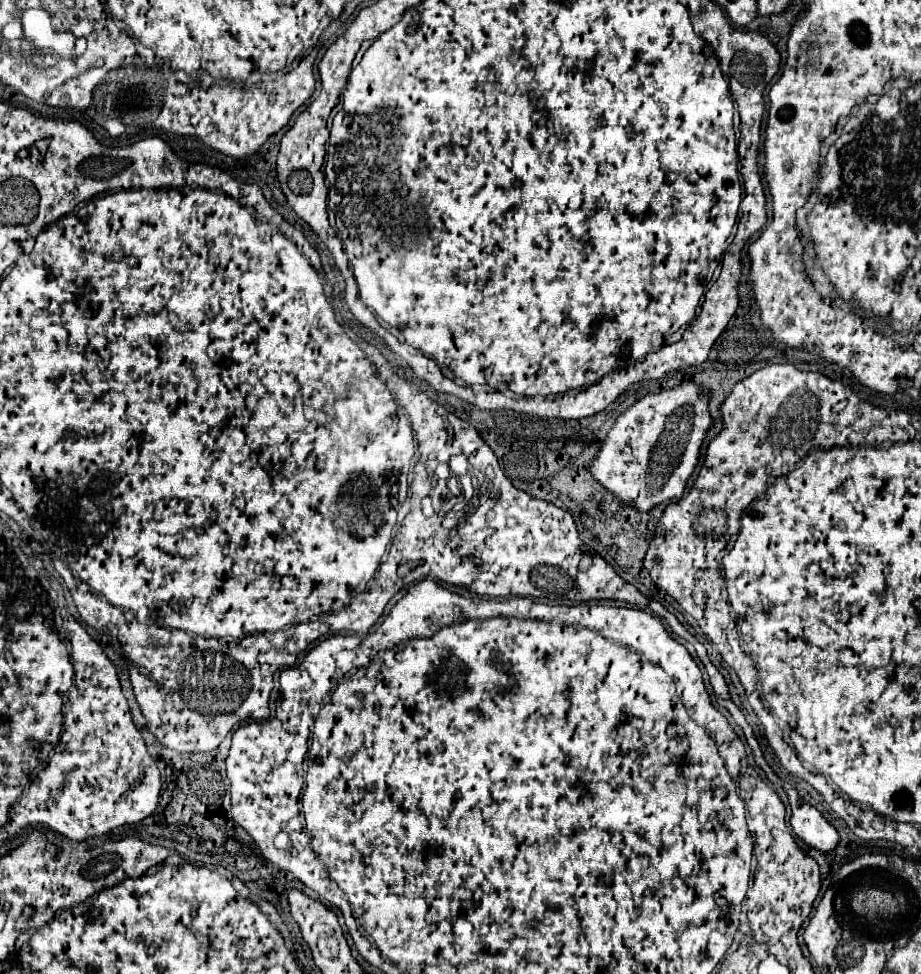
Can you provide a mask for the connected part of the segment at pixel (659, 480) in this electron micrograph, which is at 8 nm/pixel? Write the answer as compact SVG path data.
M688 379L678 387L644 395L616 419L588 471L620 505L634 505L642 513L658 503L682 499L706 431L712 427L708 403L710 391Z

